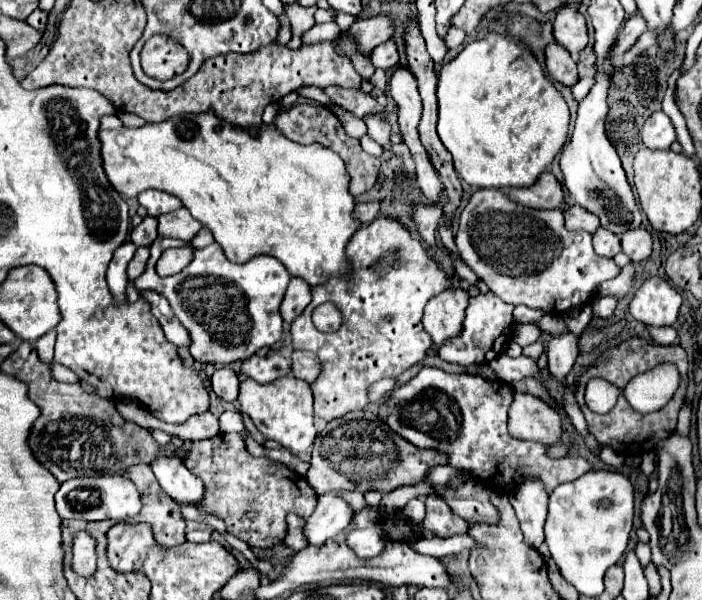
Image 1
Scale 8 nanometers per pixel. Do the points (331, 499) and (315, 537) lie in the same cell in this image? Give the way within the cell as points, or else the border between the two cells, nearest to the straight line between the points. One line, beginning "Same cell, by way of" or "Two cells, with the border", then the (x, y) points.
Same cell, by way of (322, 528)

